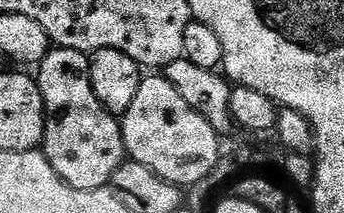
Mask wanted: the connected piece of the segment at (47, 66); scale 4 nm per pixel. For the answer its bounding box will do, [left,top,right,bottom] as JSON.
[36,48,127,190]

